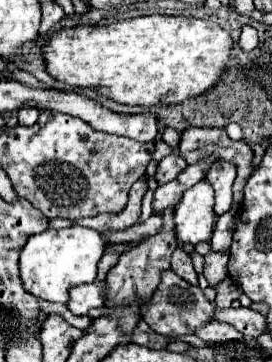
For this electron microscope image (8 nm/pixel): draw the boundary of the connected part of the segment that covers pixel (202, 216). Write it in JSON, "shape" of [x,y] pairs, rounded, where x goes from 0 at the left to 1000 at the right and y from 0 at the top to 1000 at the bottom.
{"shape":[[[743,492],[676,530],[676,552],[640,580],[647,652],[662,669],[721,680],[743,663],[772,663],[787,608],[787,519]]]}

